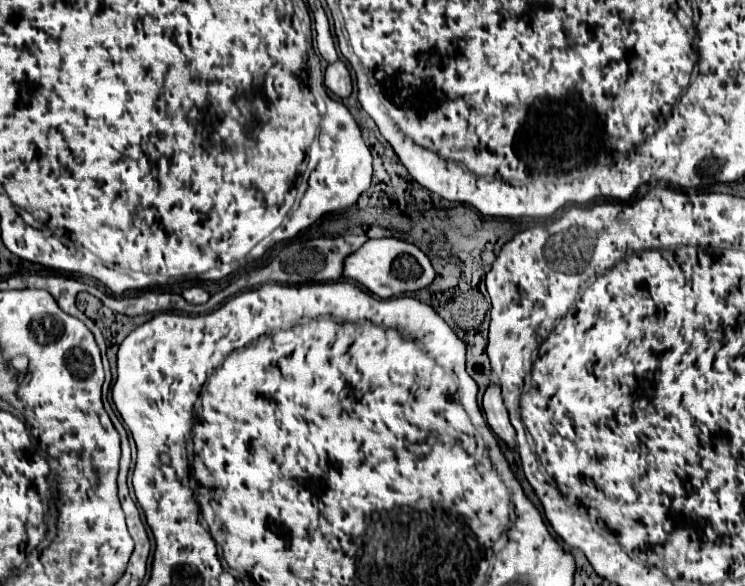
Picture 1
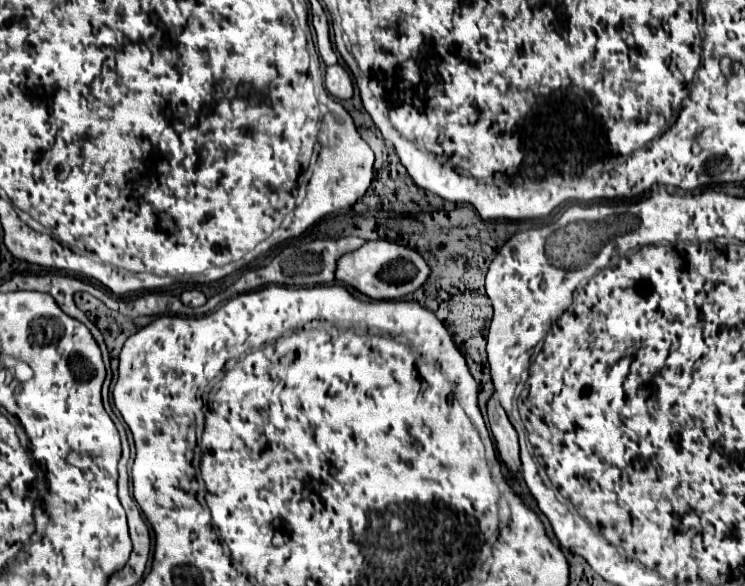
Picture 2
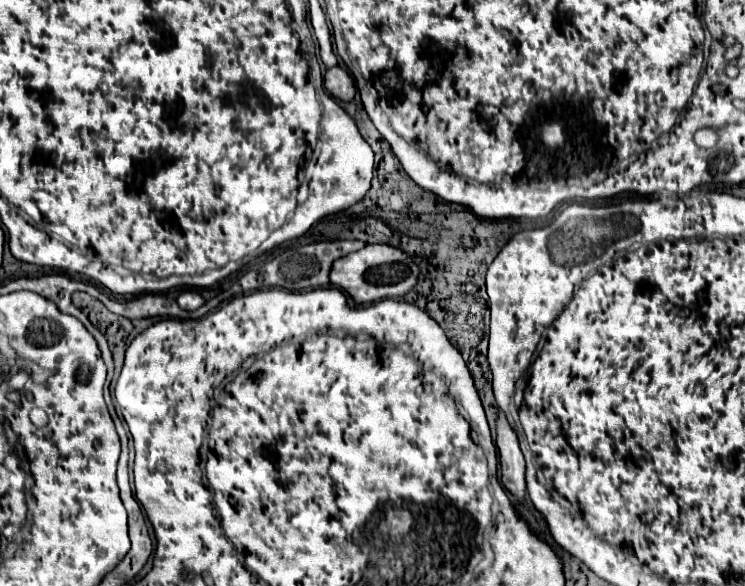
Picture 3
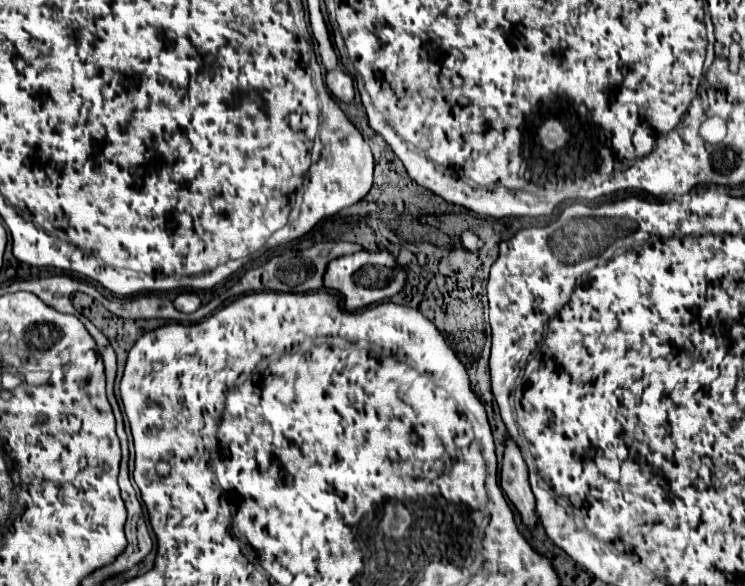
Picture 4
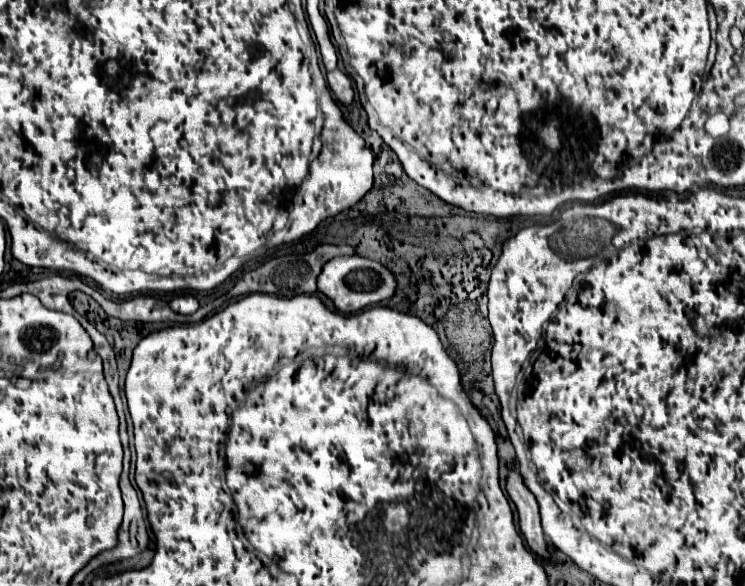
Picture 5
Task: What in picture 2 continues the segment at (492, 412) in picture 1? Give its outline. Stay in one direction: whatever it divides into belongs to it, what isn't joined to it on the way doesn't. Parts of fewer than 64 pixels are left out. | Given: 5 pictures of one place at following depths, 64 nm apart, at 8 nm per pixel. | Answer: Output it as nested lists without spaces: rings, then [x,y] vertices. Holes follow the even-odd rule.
[[[496,398],[488,402],[488,418],[490,418],[490,428],[496,438],[496,448],[498,456],[504,462],[504,466],[510,472],[510,480],[514,480],[514,474],[520,474],[520,450],[518,450],[518,436],[514,426],[510,424],[504,408],[498,404]]]

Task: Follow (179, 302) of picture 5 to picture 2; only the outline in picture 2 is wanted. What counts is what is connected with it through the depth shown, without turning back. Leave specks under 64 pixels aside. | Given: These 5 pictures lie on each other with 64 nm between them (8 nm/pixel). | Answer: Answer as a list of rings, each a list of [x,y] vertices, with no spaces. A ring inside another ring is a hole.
[[[186,290],[186,292],[182,292],[180,300],[182,300],[184,306],[190,306],[190,308],[206,304],[206,296],[200,290]]]

